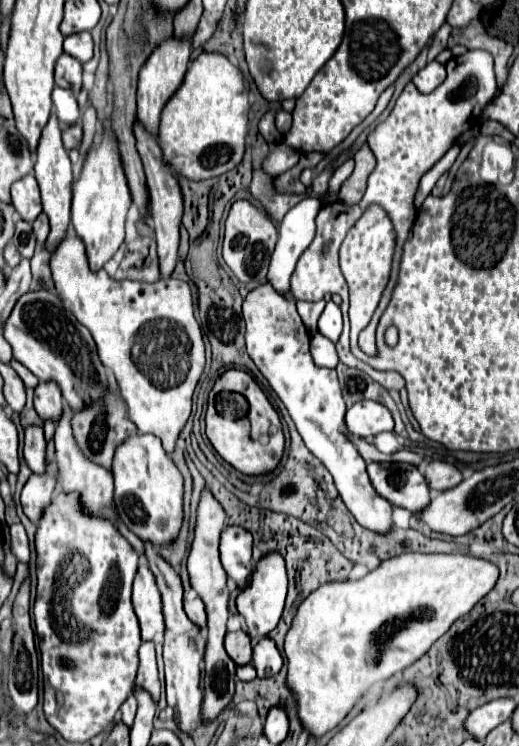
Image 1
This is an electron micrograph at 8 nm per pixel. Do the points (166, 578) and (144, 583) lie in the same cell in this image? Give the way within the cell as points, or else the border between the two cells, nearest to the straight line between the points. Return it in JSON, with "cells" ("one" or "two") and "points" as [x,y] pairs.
{"cells":"two","points":[[149,567],[150,571],[152,571],[152,573],[154,574],[158,589],[161,593],[163,603],[163,614],[165,619],[165,634],[163,636]]}

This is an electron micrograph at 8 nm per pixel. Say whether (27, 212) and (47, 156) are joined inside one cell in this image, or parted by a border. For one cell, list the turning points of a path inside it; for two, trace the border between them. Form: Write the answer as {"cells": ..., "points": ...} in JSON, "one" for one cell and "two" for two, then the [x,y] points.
{"cells":"two","points":[[33,173],[35,174],[36,181],[38,182],[38,187],[40,188],[42,212]]}

